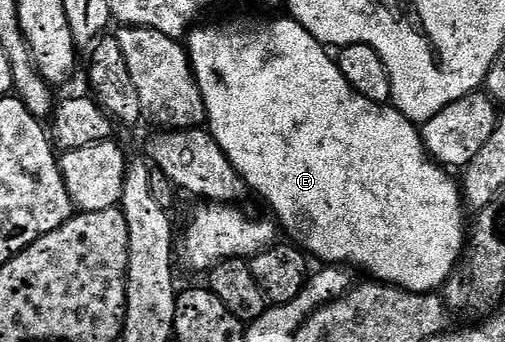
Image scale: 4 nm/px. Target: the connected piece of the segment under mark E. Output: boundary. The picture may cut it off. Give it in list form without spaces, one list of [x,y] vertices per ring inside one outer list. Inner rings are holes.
[[[287,18],[288,20],[272,20],[269,24],[264,24],[261,28],[200,28],[197,27],[195,31],[189,35],[186,40],[186,47],[188,49],[188,55],[192,57],[193,67],[195,68],[197,75],[201,77],[201,85],[205,89],[205,100],[208,103],[208,119],[207,123],[210,125],[210,132],[216,137],[216,140],[221,144],[223,150],[227,153],[229,158],[232,160],[237,171],[243,176],[244,180],[247,181],[247,185],[251,188],[257,188],[266,199],[272,203],[273,208],[284,218],[284,224],[297,236],[295,239],[299,241],[301,245],[313,257],[317,256],[318,259],[324,260],[320,262],[327,262],[332,266],[353,266],[352,264],[361,264],[366,271],[369,272],[369,277],[375,278],[377,281],[385,284],[390,284],[398,288],[404,288],[407,292],[423,292],[425,294],[435,293],[440,290],[440,287],[448,280],[448,275],[457,271],[458,265],[461,263],[462,257],[466,252],[466,236],[464,240],[464,204],[466,208],[466,200],[462,195],[462,188],[459,183],[456,184],[452,181],[453,173],[449,171],[447,167],[441,166],[433,157],[430,155],[429,149],[426,147],[426,141],[422,135],[421,129],[417,127],[413,121],[409,120],[399,108],[395,106],[389,106],[387,103],[376,103],[368,98],[363,93],[359,92],[358,89],[352,85],[340,69],[339,63],[334,59],[334,56],[328,52],[329,49],[325,45],[321,44],[320,41],[313,38],[310,30],[304,28],[304,25],[295,18]]]

